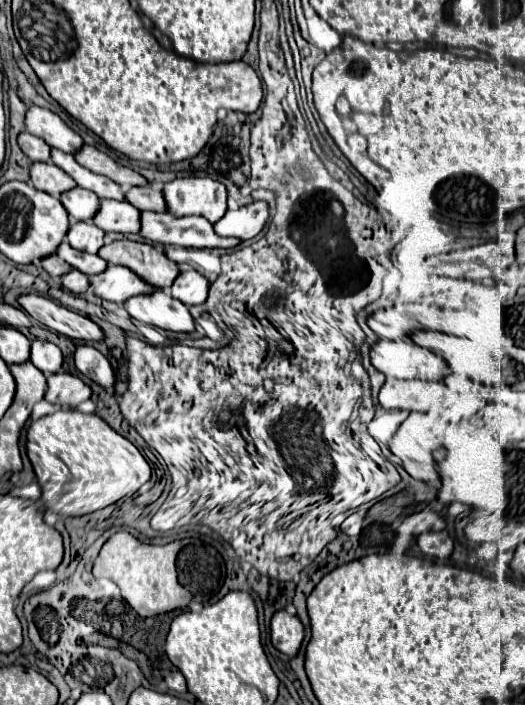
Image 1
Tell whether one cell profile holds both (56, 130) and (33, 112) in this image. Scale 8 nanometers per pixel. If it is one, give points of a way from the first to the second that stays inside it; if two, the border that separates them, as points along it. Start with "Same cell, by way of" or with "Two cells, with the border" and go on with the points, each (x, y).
Same cell, by way of (42, 125)

